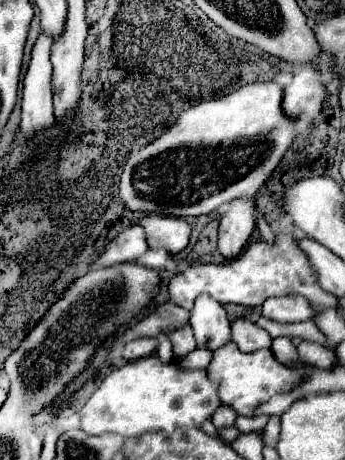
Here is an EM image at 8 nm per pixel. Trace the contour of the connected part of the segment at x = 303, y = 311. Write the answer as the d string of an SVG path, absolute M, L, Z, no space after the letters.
M301 296L287 298L269 298L263 302L263 316L281 324L295 324L313 318L309 302Z

